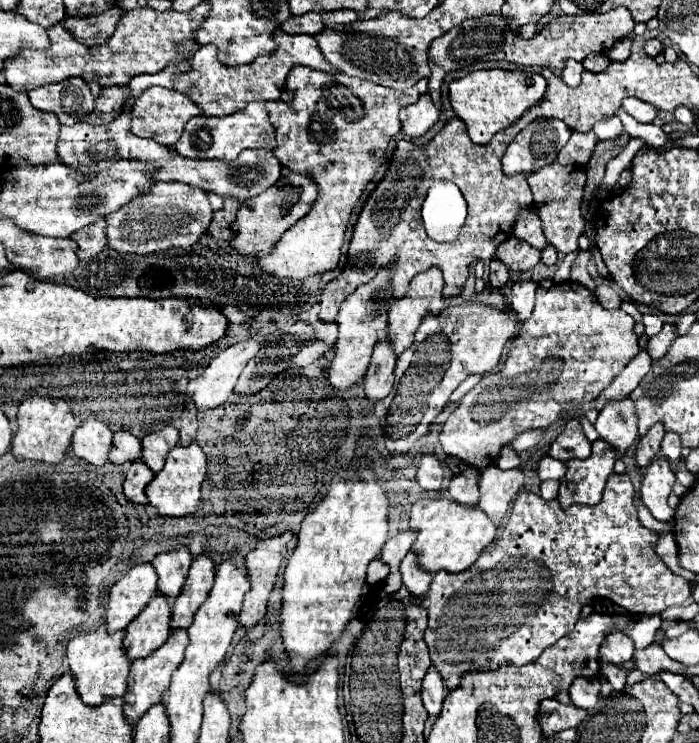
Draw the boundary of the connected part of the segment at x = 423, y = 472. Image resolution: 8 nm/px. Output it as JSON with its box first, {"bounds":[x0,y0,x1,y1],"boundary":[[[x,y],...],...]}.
{"bounds":[418,456,444,492],"boundary":[[[422,456],[418,466],[418,484],[426,492],[442,492],[444,490],[444,474],[436,456]]]}

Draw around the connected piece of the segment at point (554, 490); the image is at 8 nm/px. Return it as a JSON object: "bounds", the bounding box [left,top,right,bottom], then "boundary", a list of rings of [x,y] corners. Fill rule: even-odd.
{"bounds":[540,480,560,500],"boundary":[[[544,480],[544,482],[540,484],[540,496],[542,496],[544,500],[554,500],[556,494],[558,494],[558,486],[560,486],[558,480]]]}

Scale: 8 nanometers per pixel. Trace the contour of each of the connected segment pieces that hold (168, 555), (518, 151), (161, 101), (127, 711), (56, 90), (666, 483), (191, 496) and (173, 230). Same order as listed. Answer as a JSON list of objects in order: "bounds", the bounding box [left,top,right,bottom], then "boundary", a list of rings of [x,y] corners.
[{"bounds":[152,546,192,598],"boundary":[[[180,546],[172,552],[162,552],[152,560],[152,566],[158,574],[158,592],[168,598],[176,598],[182,592],[182,586],[192,564],[190,552]]]},{"bounds":[502,118,572,174],"boundary":[[[538,118],[528,124],[514,138],[502,158],[504,174],[532,174],[556,162],[556,156],[568,142],[570,134],[572,130],[564,122],[552,118]]]},{"bounds":[130,86,202,146],"boundary":[[[152,86],[144,90],[144,94],[140,94],[132,106],[130,132],[140,138],[150,138],[162,146],[172,146],[182,136],[186,122],[194,116],[200,116],[200,112],[202,110],[196,106],[196,102],[190,96],[178,90],[164,90],[160,86]]]},{"bounds":[124,630,188,726],"boundary":[[[182,630],[180,634],[172,634],[168,638],[168,642],[160,650],[156,650],[156,654],[148,656],[148,658],[142,658],[138,662],[132,662],[130,676],[128,676],[128,690],[124,694],[124,718],[132,726],[148,712],[150,706],[166,704],[164,694],[166,694],[168,686],[170,686],[170,676],[182,664],[186,644],[188,644],[188,634],[186,634],[186,630]]]},{"bounds":[28,78,94,126],"boundary":[[[68,78],[52,86],[40,86],[28,92],[34,108],[52,112],[66,126],[84,120],[94,110],[94,96],[82,78]]]},{"bounds":[640,458,676,520],"boundary":[[[656,458],[642,476],[640,500],[656,520],[674,520],[674,508],[668,506],[668,496],[674,482],[676,474],[670,470],[670,462],[666,458]]]},{"bounds":[146,442,206,518],"boundary":[[[192,442],[192,446],[176,446],[172,454],[168,454],[168,462],[160,474],[154,476],[154,480],[148,484],[146,496],[148,502],[156,508],[158,516],[164,518],[180,518],[180,516],[192,516],[198,512],[200,504],[200,488],[206,478],[206,456],[202,448]]]},{"bounds":[106,182,214,256],"boundary":[[[156,182],[150,194],[136,198],[106,218],[108,246],[122,254],[140,256],[170,248],[190,248],[208,232],[212,216],[214,208],[204,190],[180,182]]]}]

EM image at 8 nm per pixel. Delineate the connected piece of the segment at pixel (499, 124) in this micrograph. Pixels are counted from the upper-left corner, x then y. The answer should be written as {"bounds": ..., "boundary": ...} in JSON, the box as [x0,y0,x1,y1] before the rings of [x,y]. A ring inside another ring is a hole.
{"bounds":[450,70,546,144],"boundary":[[[480,70],[450,84],[450,102],[460,120],[466,122],[474,144],[488,144],[500,130],[510,128],[546,94],[546,80],[530,70]]]}

